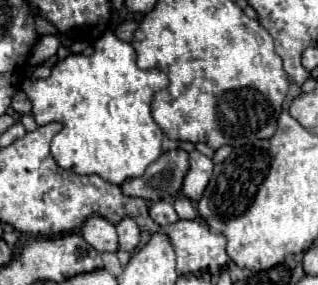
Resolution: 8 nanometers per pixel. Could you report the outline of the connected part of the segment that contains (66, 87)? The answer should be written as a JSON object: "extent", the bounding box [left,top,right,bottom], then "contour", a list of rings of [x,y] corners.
{"extent":[21,30,167,184],"contour":[[[107,30],[99,40],[91,56],[71,54],[65,60],[59,60],[51,76],[45,80],[27,78],[21,88],[33,104],[33,118],[39,126],[49,122],[61,122],[63,130],[51,142],[51,156],[61,168],[79,172],[79,174],[97,174],[111,184],[121,184],[127,178],[143,176],[149,164],[161,156],[161,138],[163,132],[151,118],[151,98],[157,90],[167,86],[167,76],[159,70],[141,70],[137,68],[135,48],[121,42],[111,30]]]}

